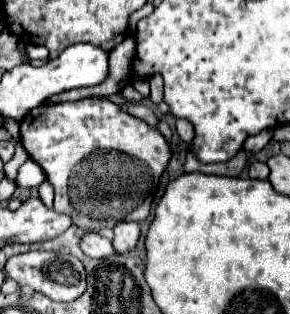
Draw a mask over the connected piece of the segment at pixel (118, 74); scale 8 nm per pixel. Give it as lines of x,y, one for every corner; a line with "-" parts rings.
128,36
122,44
118,44
118,48
114,48
110,52
110,76
106,78
106,82
100,86
92,86
92,88
78,88
78,90
66,90
62,94
54,94
50,96
46,102
64,102
64,100
78,100
78,98
90,98
90,96
112,96
116,92
120,92
130,76
132,76
132,62
134,62
134,54
136,54
136,40
132,36

